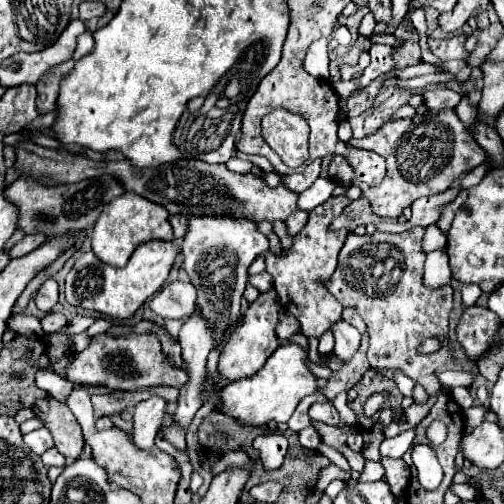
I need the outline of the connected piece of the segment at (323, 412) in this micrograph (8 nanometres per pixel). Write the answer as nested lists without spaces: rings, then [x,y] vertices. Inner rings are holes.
[[[314,403],[309,411],[312,420],[321,421],[331,426],[338,426],[340,423],[339,414],[332,403]]]

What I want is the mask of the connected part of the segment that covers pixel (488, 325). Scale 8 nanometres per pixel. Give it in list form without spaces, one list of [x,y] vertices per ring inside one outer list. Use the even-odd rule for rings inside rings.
[[[476,304],[464,311],[456,327],[456,333],[458,343],[464,347],[470,359],[478,361],[478,357],[498,341],[500,323],[495,313]]]

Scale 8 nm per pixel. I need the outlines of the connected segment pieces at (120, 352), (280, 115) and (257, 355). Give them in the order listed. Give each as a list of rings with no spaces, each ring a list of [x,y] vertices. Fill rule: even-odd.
[[[100,333],[90,339],[90,345],[76,353],[66,367],[66,379],[74,385],[106,385],[110,391],[140,391],[158,385],[168,385],[180,389],[188,385],[188,373],[176,369],[168,355],[164,355],[156,335],[120,335],[112,337]]]
[[[286,109],[268,113],[262,121],[264,141],[280,155],[288,167],[300,167],[308,161],[308,123]]]
[[[274,289],[261,293],[254,303],[250,303],[250,307],[244,313],[242,325],[232,331],[226,347],[220,353],[218,371],[224,377],[228,377],[230,381],[238,381],[242,377],[250,377],[250,375],[254,375],[268,361],[268,357],[280,345],[278,335],[276,335],[276,327],[280,323],[279,311],[281,308],[282,305]]]

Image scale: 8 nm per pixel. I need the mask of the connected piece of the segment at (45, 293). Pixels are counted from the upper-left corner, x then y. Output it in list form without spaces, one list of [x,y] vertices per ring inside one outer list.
[[[48,279],[36,293],[36,307],[40,311],[50,311],[56,303],[58,303],[58,283],[54,279]]]

